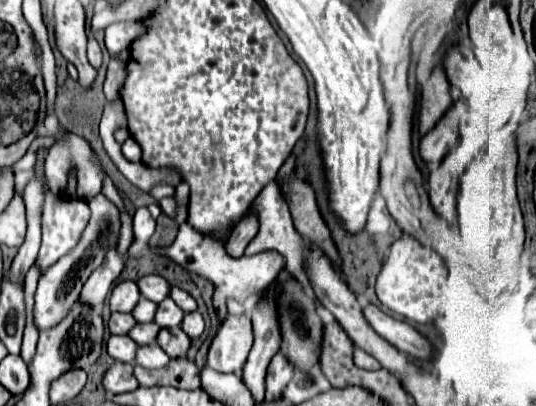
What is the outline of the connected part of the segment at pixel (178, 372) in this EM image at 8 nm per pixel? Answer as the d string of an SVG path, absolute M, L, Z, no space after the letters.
M185 356L171 360L167 368L161 368L159 372L151 372L147 368L135 366L135 378L139 386L151 388L151 386L173 386L183 390L197 390L201 386L199 372L193 360L187 360Z

